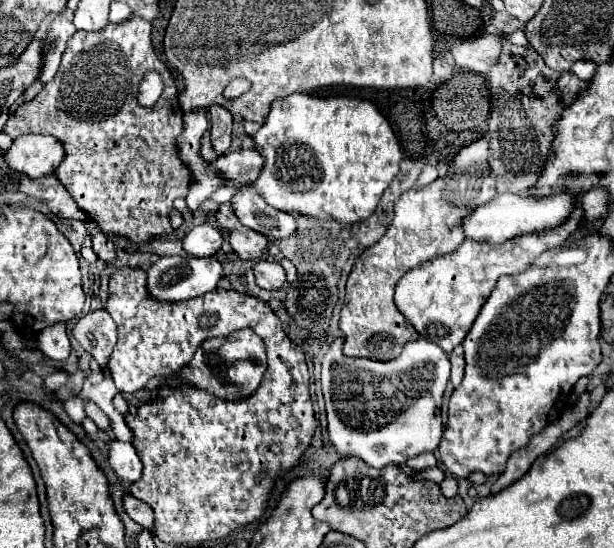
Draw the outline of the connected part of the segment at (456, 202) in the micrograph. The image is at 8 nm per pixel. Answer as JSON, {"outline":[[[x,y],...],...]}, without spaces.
{"outline":[[[488,137],[462,147],[450,161],[452,171],[446,179],[440,177],[434,183],[410,189],[394,203],[394,219],[384,237],[356,261],[348,283],[346,299],[340,315],[340,329],[344,333],[344,355],[368,357],[376,361],[390,361],[400,355],[408,341],[418,339],[418,331],[410,327],[406,317],[394,305],[394,287],[398,279],[412,267],[452,253],[462,241],[460,223],[474,207],[488,203],[496,195],[496,179],[488,165]]]}

